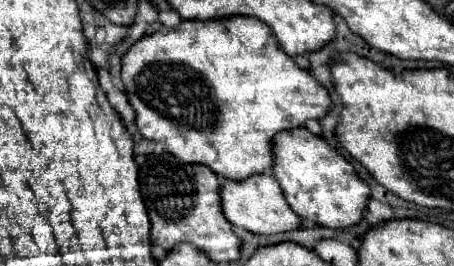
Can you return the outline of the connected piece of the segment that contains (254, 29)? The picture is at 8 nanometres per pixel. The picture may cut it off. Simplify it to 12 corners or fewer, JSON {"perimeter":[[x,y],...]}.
{"perimeter":[[257,18],[137,40],[137,130],[243,180],[329,94]]}

